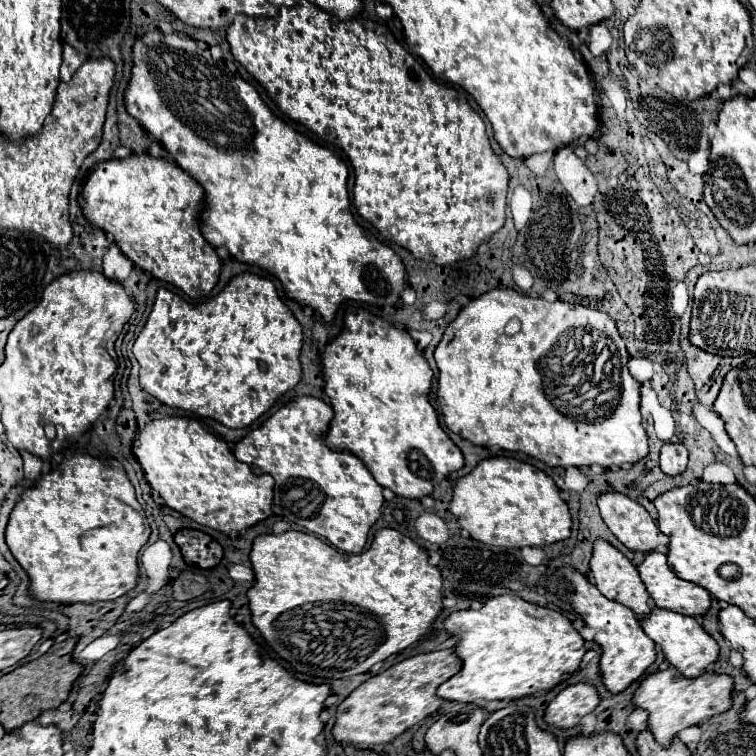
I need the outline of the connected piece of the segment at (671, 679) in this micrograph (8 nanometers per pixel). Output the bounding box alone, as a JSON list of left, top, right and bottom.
[634,668,732,746]

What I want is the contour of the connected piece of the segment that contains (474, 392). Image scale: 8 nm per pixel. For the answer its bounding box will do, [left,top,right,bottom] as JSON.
[434,286,648,468]

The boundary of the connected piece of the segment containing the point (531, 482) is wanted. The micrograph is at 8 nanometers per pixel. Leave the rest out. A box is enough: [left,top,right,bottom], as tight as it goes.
[450,456,572,548]

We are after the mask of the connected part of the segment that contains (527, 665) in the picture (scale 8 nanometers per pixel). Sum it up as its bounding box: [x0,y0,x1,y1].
[438,594,586,702]

